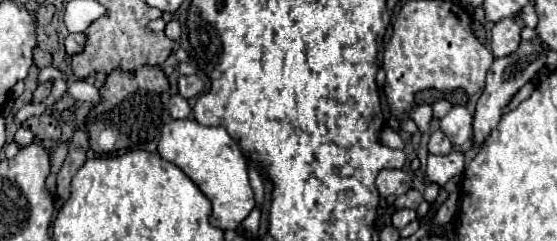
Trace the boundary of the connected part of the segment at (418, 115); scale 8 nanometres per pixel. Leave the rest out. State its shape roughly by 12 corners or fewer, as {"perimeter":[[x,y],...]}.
{"perimeter":[[429,104],[417,106],[411,120],[421,134],[431,128],[433,110]]}

